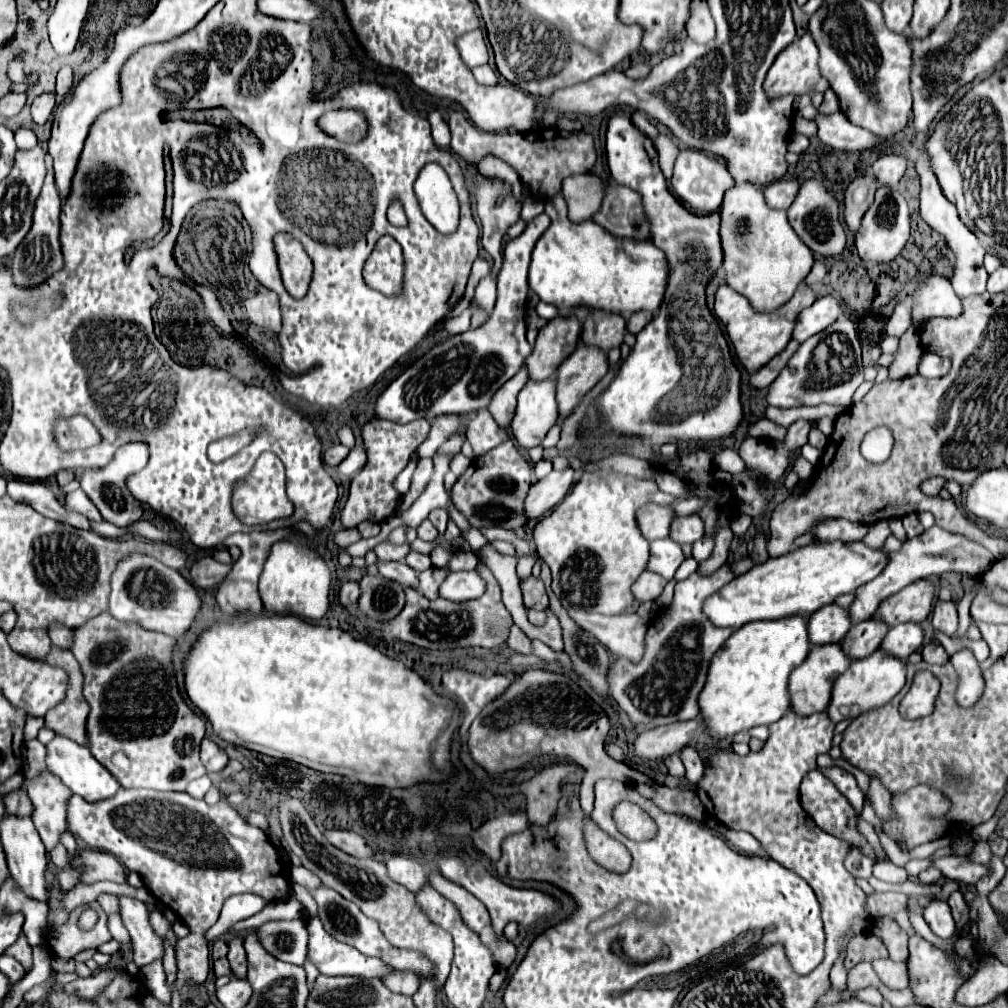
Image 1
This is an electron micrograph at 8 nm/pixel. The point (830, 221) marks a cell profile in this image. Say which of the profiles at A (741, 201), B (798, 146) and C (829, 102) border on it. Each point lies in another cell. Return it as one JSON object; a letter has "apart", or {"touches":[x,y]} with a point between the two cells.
{"A":{"touches":[798,235]},"B":"apart","C":"apart"}

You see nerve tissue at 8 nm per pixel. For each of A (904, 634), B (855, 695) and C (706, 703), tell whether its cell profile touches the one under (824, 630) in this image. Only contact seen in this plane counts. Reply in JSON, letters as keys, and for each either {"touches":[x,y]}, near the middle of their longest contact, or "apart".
{"A":"apart","B":"apart","C":{"touches":[807,632]}}

